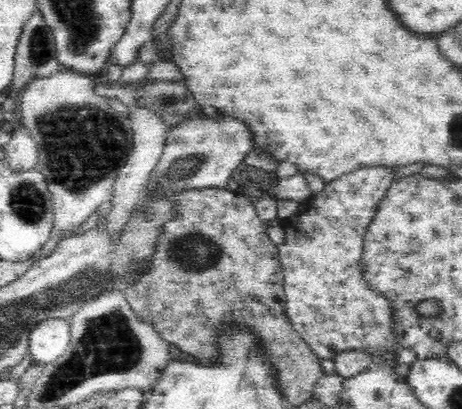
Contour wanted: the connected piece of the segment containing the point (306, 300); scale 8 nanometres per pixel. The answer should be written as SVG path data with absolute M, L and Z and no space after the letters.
M368 167L339 176L326 183L322 192L316 196L298 203L297 212L290 218L276 223L284 231L283 242L277 245L277 249L284 270L283 287L287 302L285 311L295 331L321 359L333 360L346 350L366 351L372 356L384 356L388 353L394 355L398 352L391 304L378 291L371 290L360 271L365 232L378 205L394 183L394 171L384 167Z

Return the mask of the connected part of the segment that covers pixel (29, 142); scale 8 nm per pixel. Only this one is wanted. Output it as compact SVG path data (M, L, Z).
M22 125L14 132L14 136L11 136L4 151L5 160L10 170L22 172L37 168L39 157L37 142Z

